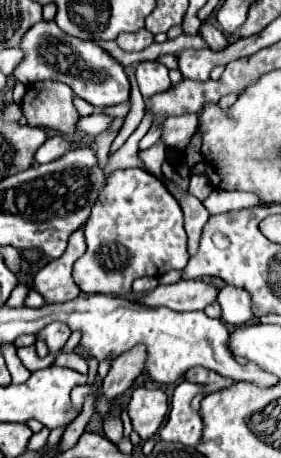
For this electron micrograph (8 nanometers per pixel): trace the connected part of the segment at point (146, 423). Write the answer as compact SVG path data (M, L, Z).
M145 386L133 390L127 412L133 424L133 430L141 440L149 440L161 426L167 414L167 396L163 390L149 390Z

